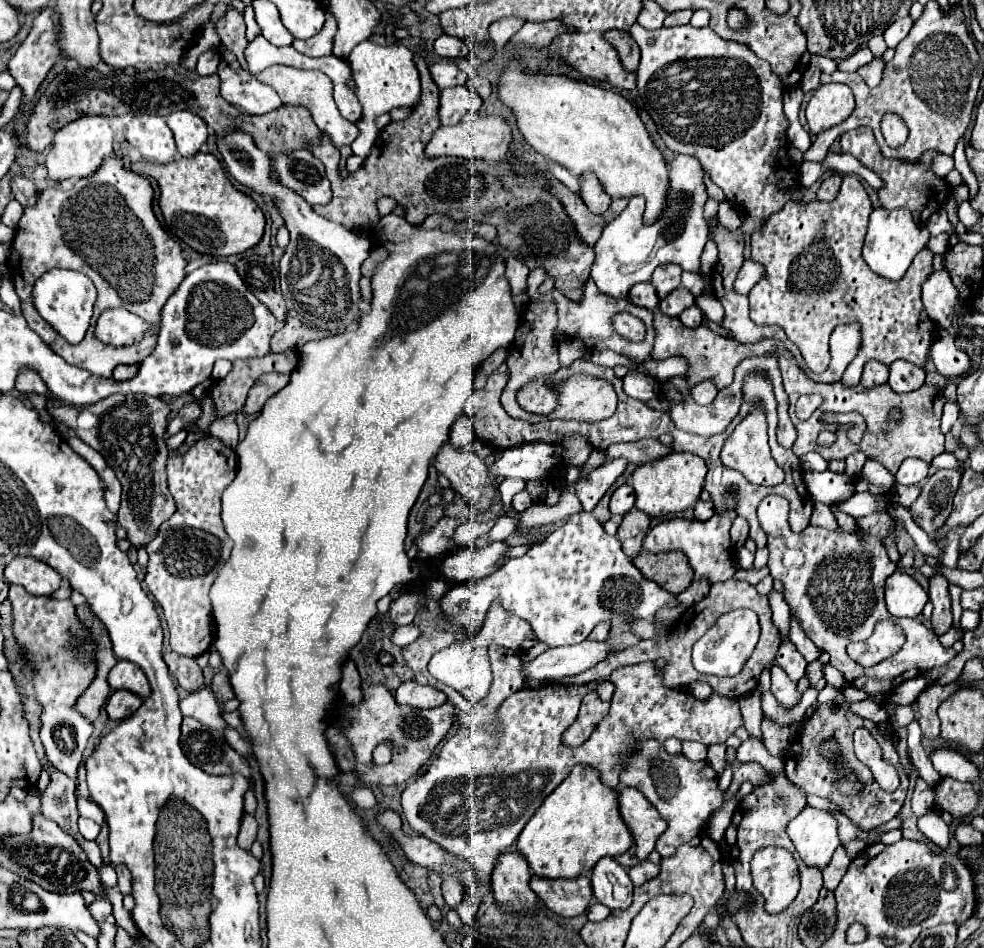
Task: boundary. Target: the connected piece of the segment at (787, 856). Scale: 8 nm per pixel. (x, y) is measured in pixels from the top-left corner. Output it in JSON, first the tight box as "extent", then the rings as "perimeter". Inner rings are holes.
{"extent":[753,846,799,914],"perimeter":[[[777,846],[755,852],[753,886],[765,898],[767,912],[777,914],[785,910],[799,892],[799,870],[793,854]]]}

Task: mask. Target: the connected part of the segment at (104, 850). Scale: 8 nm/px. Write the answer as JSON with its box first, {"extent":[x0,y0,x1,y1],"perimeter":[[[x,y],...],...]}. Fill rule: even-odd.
{"extent":[97,824,111,864],"perimeter":[[[106,824],[101,826],[101,832],[99,832],[99,836],[97,836],[97,844],[99,844],[99,848],[101,848],[101,854],[104,862],[107,864],[111,864],[111,860],[109,860],[109,835],[108,835],[108,827]]]}

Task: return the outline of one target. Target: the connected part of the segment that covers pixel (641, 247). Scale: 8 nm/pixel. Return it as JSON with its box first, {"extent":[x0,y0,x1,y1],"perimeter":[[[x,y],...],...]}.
{"extent":[591,154,707,298],"perimeter":[[[677,154],[669,164],[669,192],[667,208],[653,224],[643,222],[645,198],[633,196],[627,208],[603,228],[599,242],[595,244],[595,264],[591,278],[603,294],[615,298],[627,298],[629,288],[637,282],[649,282],[653,270],[659,264],[675,262],[683,270],[699,272],[699,258],[707,242],[707,222],[703,218],[703,206],[707,202],[707,190],[703,184],[703,168],[693,156]]]}

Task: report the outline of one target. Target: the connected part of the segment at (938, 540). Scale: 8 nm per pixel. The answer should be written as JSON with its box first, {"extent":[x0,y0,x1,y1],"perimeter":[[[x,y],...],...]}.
{"extent":[909,470,961,548],"perimeter":[[[937,470],[933,476],[929,476],[919,498],[909,508],[915,522],[939,548],[943,548],[947,540],[939,534],[939,530],[945,526],[945,520],[953,510],[953,496],[957,492],[959,480],[961,472],[957,470]]]}

